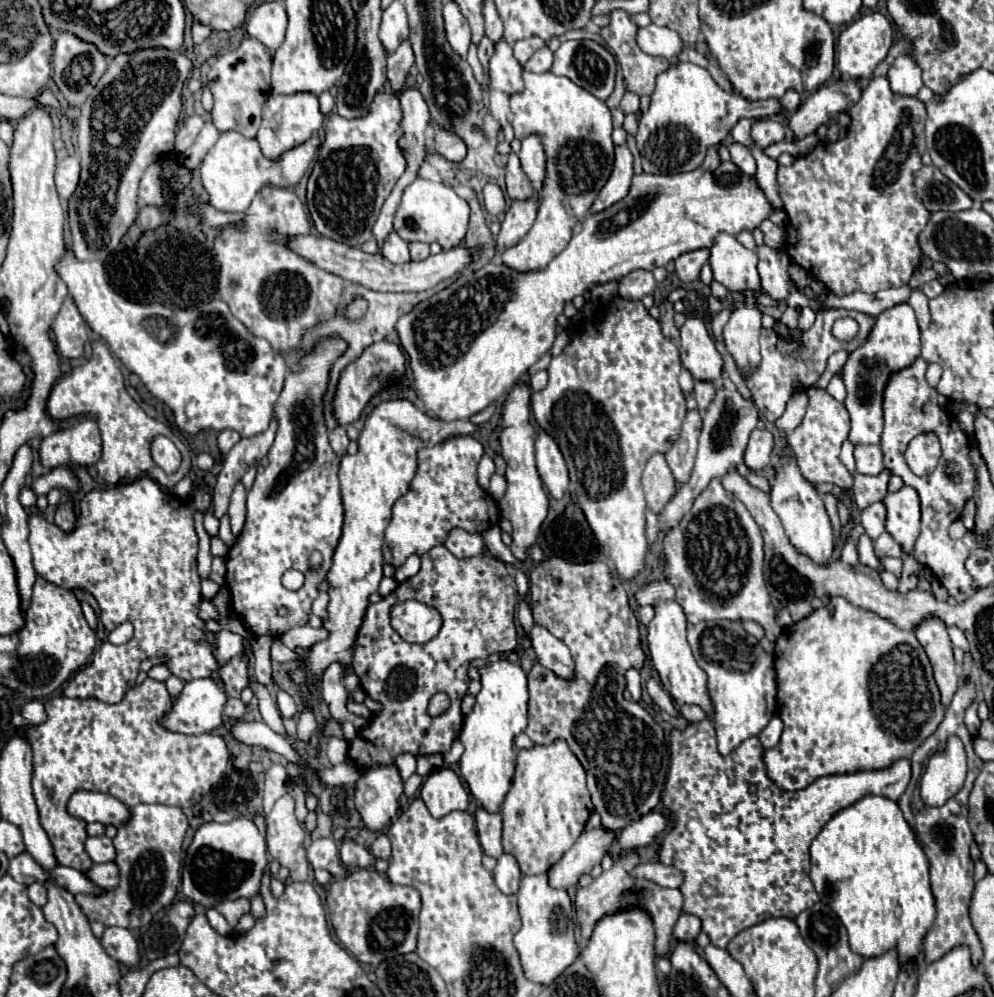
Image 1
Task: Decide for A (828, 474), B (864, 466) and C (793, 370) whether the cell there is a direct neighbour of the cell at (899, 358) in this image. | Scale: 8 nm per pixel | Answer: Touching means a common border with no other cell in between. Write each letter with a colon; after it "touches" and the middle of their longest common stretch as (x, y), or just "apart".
A: touches (849, 418)
B: touches (867, 444)
C: touches (866, 338)

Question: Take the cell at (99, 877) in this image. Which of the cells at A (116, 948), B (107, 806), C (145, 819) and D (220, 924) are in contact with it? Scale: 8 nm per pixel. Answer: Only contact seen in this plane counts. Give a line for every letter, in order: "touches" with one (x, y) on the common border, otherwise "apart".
A: apart
B: apart
C: touches (118, 877)
D: apart

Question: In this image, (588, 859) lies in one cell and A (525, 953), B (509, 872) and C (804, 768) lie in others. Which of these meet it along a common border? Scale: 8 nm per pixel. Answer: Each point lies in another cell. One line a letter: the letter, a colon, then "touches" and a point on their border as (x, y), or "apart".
A: touches (552, 886)
B: apart
C: apart

